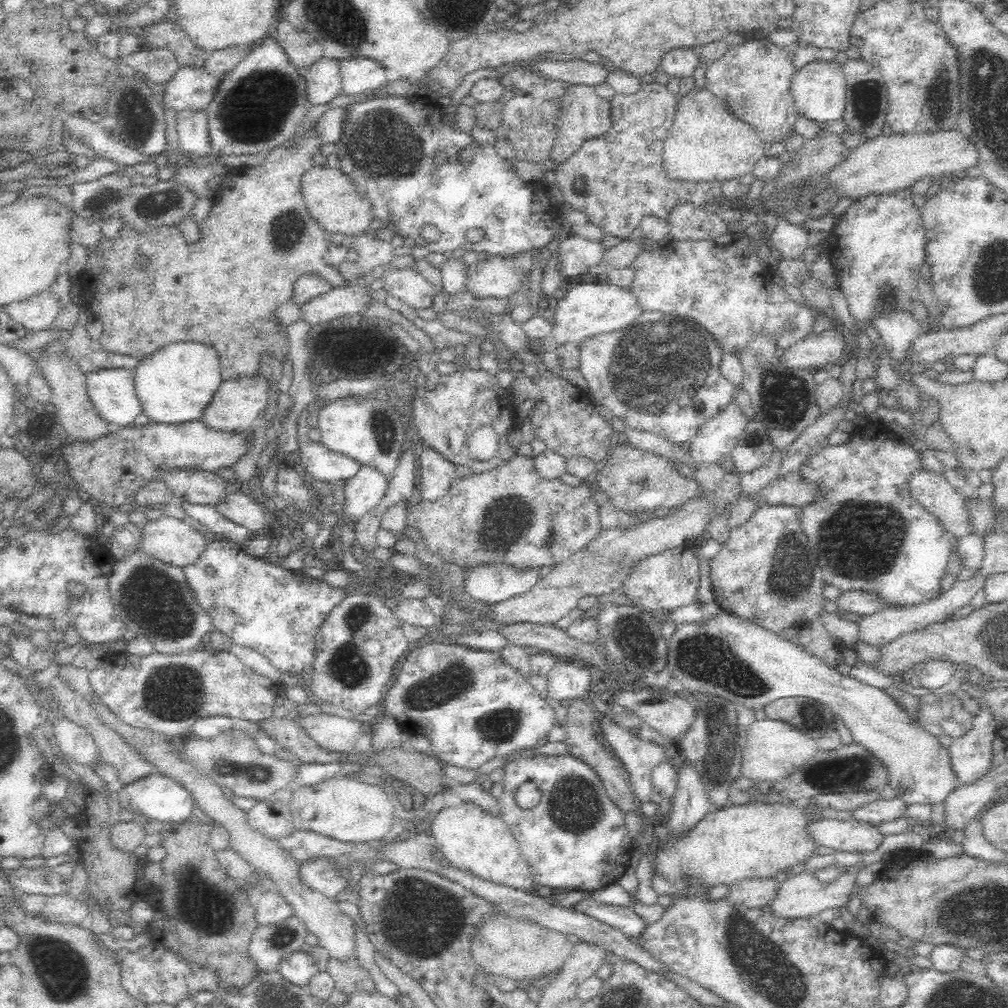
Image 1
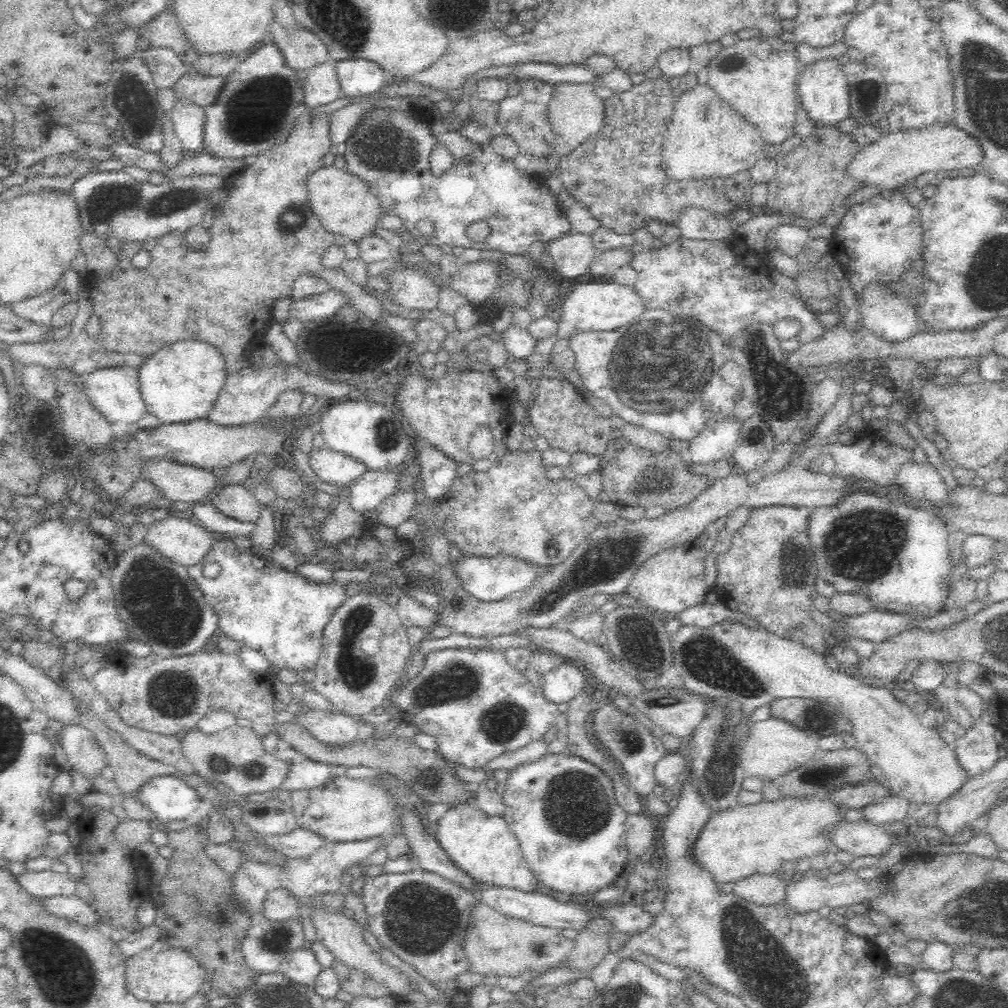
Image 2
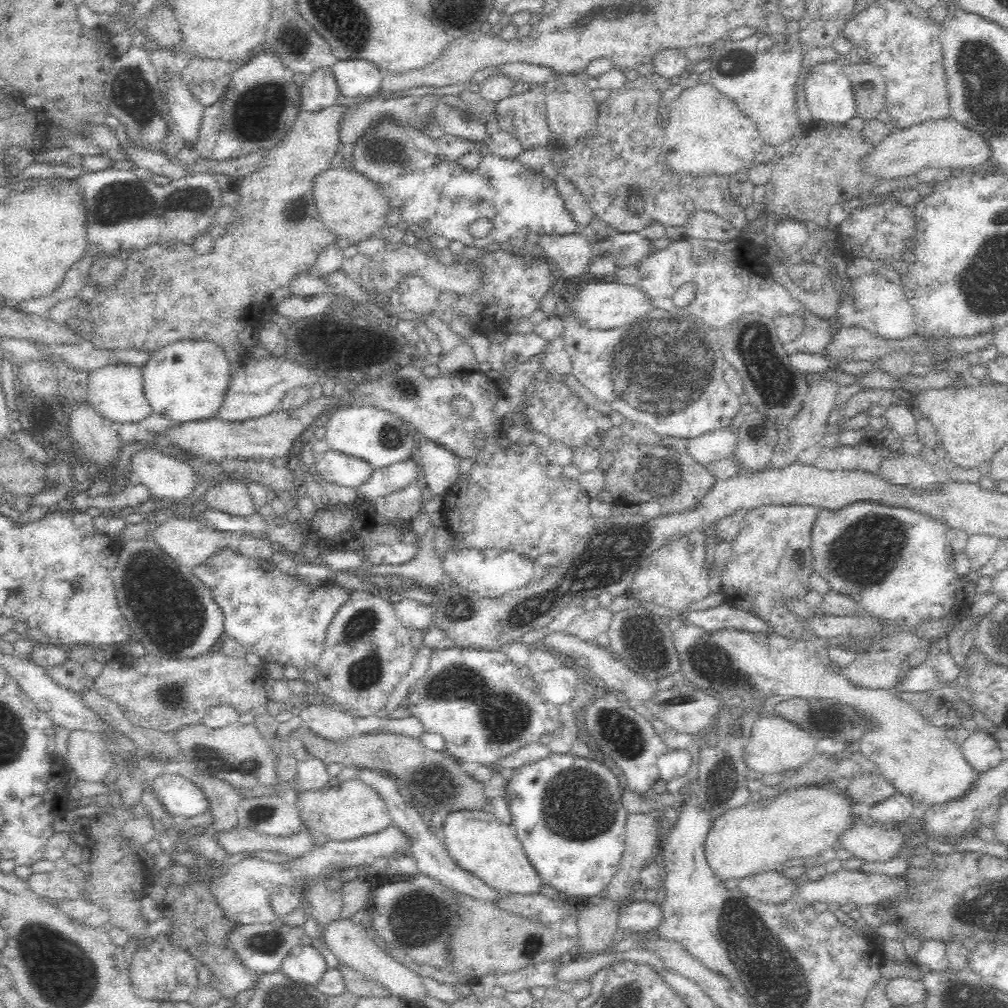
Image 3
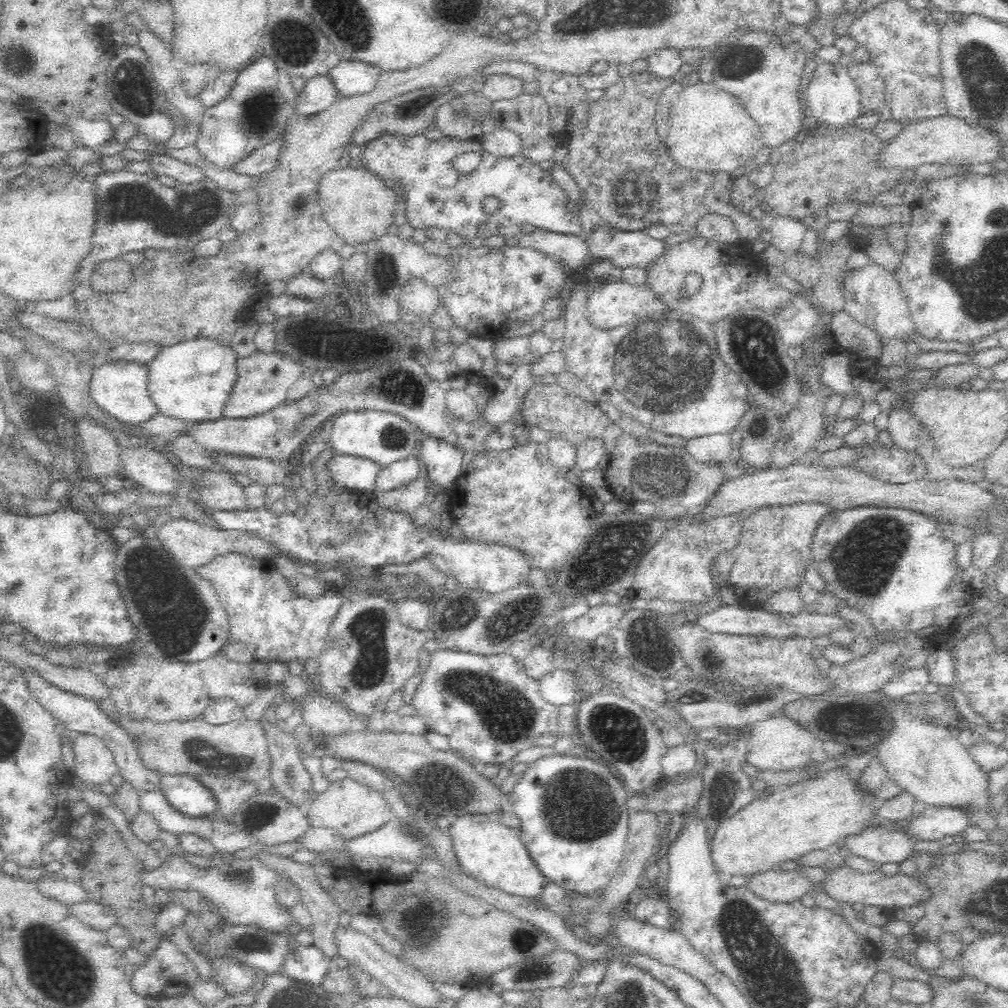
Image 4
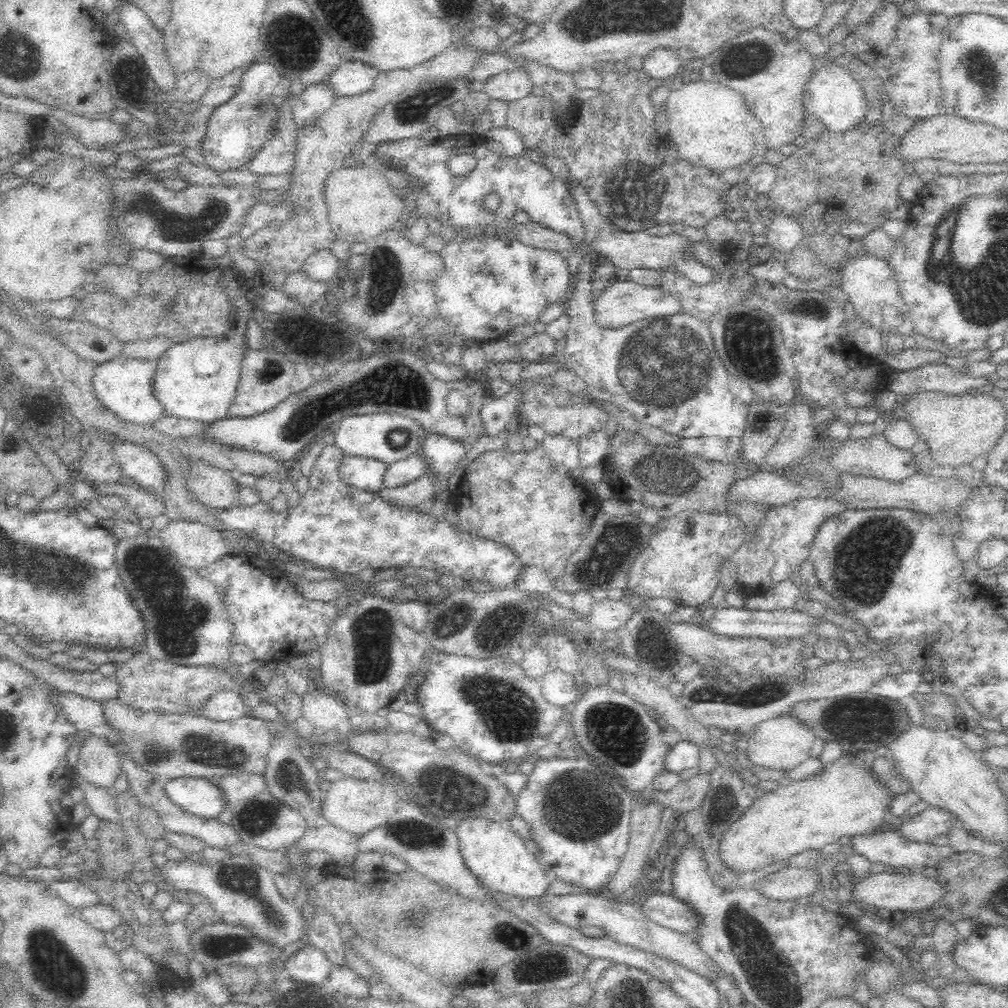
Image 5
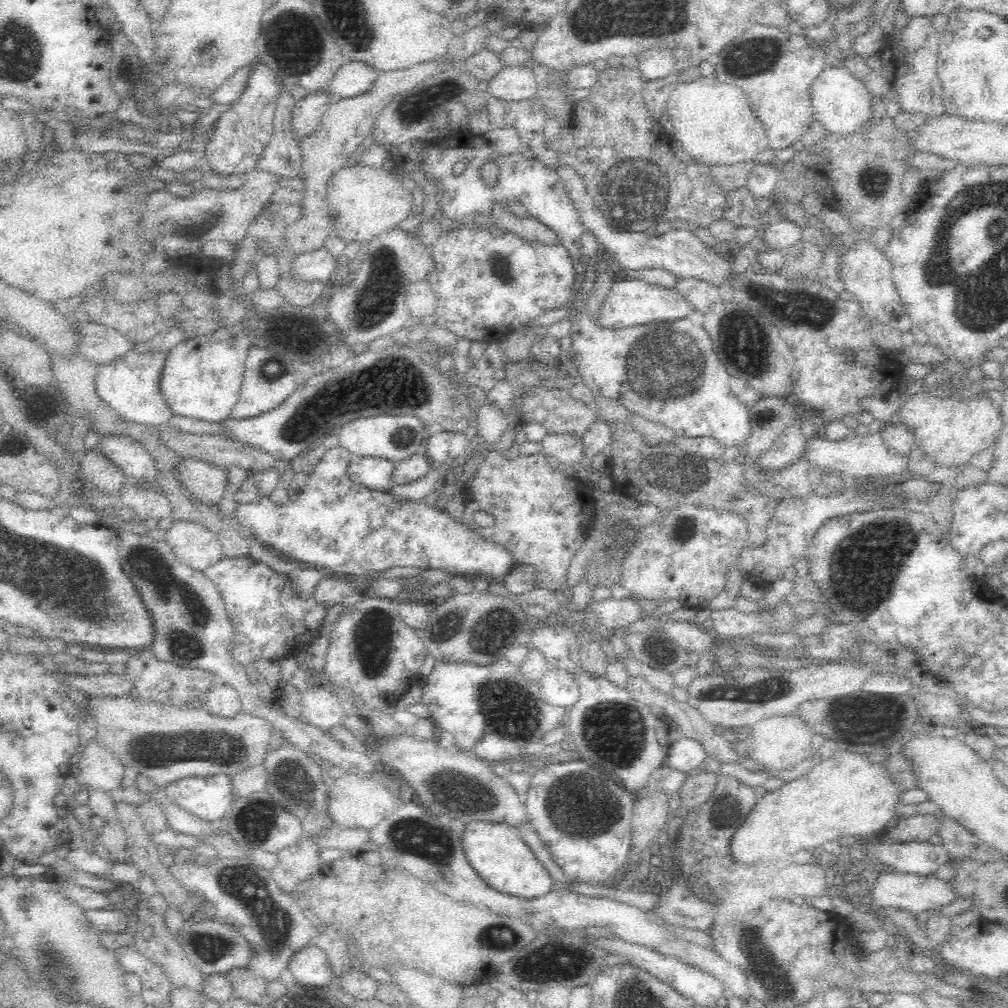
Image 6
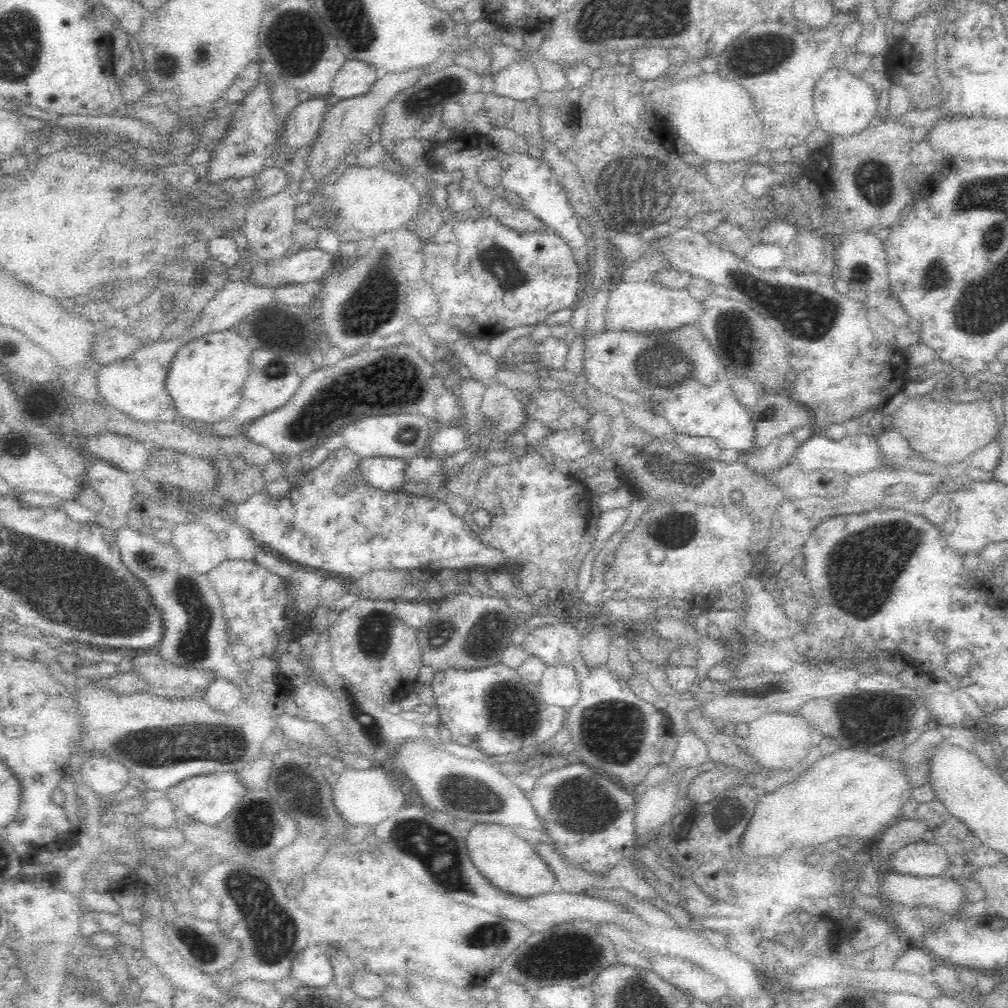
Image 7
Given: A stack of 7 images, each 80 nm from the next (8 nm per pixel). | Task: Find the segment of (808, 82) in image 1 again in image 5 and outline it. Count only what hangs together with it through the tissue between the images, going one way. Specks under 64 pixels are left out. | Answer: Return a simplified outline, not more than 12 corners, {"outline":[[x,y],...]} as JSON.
{"outline":[[820,66],[808,86],[820,128],[848,133],[874,114],[846,68]]}

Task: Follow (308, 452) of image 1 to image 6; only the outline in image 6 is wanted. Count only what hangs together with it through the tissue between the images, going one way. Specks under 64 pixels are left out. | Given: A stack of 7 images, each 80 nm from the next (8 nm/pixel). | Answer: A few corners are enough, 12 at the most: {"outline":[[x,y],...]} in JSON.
{"outline":[[351,459],[349,474],[372,490],[389,491],[399,462]]}

